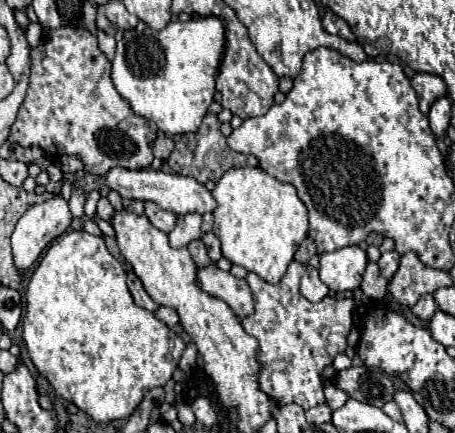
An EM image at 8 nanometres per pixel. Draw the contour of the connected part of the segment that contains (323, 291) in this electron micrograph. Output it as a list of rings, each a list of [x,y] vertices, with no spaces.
[[[307,266],[301,278],[301,294],[311,302],[319,302],[329,294],[329,288],[319,280],[319,272],[311,266]]]

